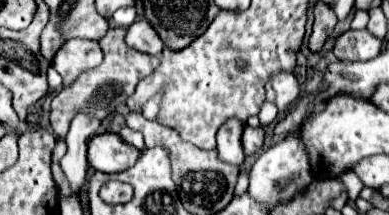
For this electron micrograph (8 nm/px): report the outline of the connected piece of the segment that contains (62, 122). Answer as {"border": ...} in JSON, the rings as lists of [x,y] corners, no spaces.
{"border":[[[111,28],[105,34],[105,38],[101,38],[101,42],[99,42],[103,48],[103,54],[105,54],[103,62],[97,68],[83,72],[73,86],[63,88],[53,98],[49,120],[51,120],[53,132],[59,138],[67,136],[73,116],[79,112],[85,112],[87,116],[95,116],[97,120],[103,120],[109,114],[113,114],[117,110],[117,106],[123,104],[135,92],[137,82],[143,80],[145,76],[149,76],[159,66],[159,56],[151,56],[151,54],[139,52],[135,48],[129,48],[125,44],[125,34],[127,34],[127,28]]]}

